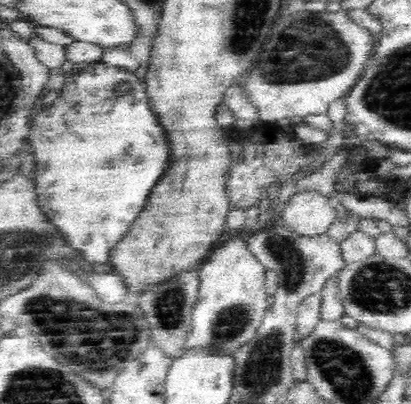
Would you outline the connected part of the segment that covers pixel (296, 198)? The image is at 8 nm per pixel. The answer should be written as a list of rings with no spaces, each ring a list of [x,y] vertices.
[[[314,190],[298,192],[286,202],[281,220],[302,235],[326,233],[337,217],[336,207],[335,201],[326,194]]]

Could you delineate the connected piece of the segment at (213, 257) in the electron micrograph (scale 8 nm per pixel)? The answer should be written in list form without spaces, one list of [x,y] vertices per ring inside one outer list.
[[[240,232],[225,233],[198,267],[200,286],[191,316],[193,328],[182,354],[194,345],[234,354],[253,337],[269,308],[265,287],[267,268],[250,251],[244,233]]]

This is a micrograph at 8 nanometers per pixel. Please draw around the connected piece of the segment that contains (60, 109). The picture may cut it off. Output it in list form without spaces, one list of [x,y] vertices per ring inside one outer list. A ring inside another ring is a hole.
[[[101,61],[73,71],[52,105],[33,115],[27,142],[36,160],[37,203],[48,224],[56,226],[66,244],[87,266],[108,263],[114,245],[142,212],[169,159],[170,145],[148,106],[144,81]],[[122,84],[130,88],[126,94],[118,94]]]

